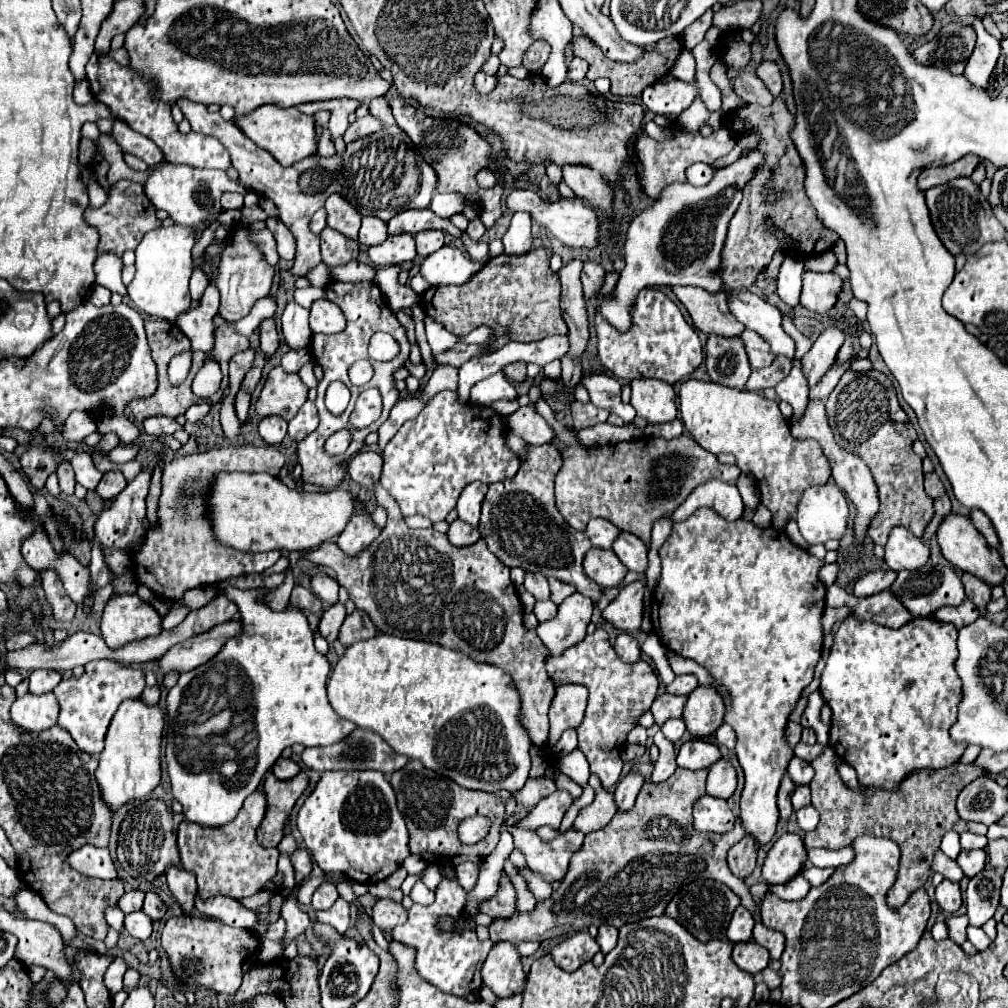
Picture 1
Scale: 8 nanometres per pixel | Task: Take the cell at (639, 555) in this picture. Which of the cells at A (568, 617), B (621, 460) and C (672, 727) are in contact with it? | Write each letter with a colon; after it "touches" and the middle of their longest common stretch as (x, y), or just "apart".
A: apart
B: touches (637, 536)
C: apart

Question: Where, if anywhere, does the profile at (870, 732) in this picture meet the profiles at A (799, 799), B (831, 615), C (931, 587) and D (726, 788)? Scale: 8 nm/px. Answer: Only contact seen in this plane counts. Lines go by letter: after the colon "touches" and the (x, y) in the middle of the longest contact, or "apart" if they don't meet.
A: apart
B: touches (840, 622)
C: touches (921, 616)
D: apart

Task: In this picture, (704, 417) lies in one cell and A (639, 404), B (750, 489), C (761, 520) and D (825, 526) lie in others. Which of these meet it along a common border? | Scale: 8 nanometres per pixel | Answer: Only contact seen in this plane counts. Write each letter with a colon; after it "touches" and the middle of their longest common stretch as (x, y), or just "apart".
A: touches (677, 404)
B: touches (759, 494)
C: touches (770, 511)
D: touches (803, 493)

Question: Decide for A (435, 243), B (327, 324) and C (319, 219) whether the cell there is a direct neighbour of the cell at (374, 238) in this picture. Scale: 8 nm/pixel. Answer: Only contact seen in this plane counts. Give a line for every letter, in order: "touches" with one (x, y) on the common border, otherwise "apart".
A: apart
B: apart
C: apart

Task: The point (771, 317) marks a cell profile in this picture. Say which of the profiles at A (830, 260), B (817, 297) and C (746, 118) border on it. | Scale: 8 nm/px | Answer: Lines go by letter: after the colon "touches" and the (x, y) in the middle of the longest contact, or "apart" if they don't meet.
A: apart
B: apart
C: touches (739, 290)

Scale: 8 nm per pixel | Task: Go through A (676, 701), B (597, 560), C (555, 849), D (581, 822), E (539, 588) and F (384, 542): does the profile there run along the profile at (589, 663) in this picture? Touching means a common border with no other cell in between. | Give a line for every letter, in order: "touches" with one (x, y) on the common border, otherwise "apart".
A: touches (653, 701)
B: apart
C: apart
D: touches (601, 782)
E: apart
F: touches (547, 671)

